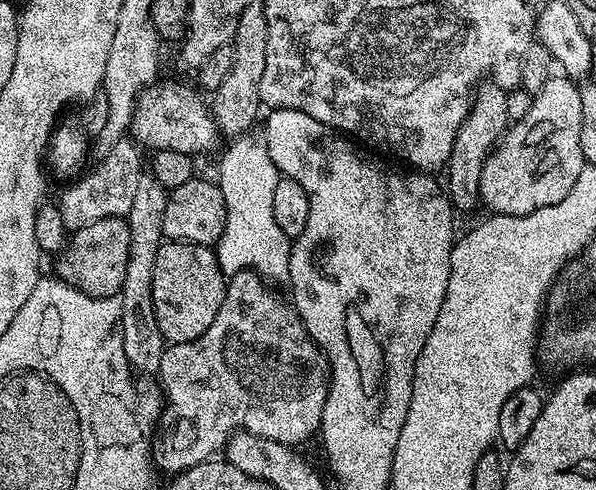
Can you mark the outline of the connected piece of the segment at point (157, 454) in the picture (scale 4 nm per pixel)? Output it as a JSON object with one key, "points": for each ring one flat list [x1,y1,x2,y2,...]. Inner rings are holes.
{"points":[[252,271,237,272,235,276,229,277,224,302,220,306,220,314,216,314,212,326,200,334,192,342,180,342,172,344,162,349,160,366,156,373,157,379,162,379,161,395,164,397,165,404,160,413,160,419,156,425,156,451,153,453,152,460,159,469,177,474,187,472,192,466,204,463,205,460,211,459,215,454,221,453,226,447,226,441,241,430,251,432,261,436,264,440,274,440,277,444,288,444,299,446,310,435,317,433,322,427,322,407,326,401,326,391,330,388,330,378,328,375,328,365,323,357,322,351,317,344,311,340,308,330,302,325,302,320,298,317,297,312,289,303,286,304,273,292,271,285,267,283,258,273]]}

